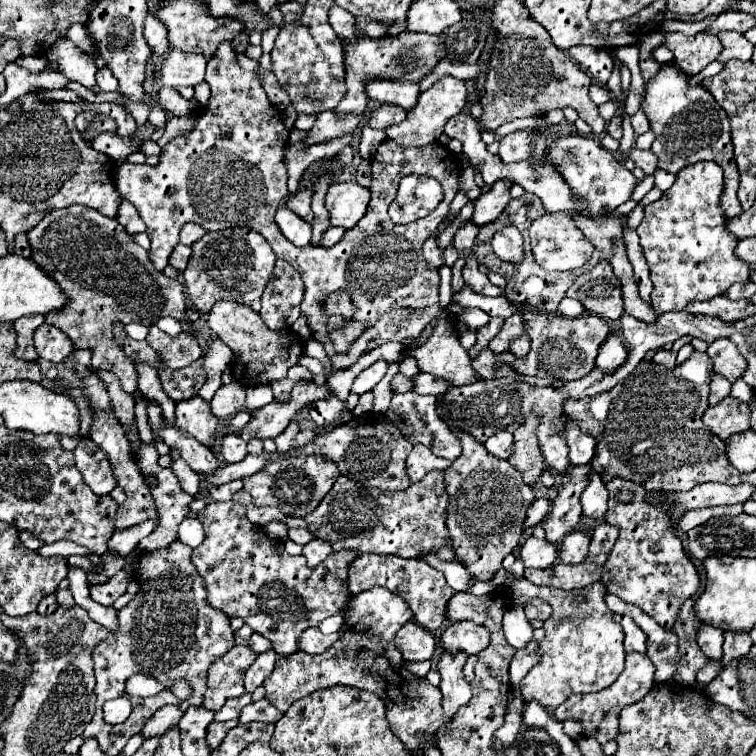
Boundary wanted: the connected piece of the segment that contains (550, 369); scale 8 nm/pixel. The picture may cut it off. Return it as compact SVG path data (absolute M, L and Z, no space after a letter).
M526 311L524 315L526 329L532 341L530 353L526 359L518 359L512 353L502 353L498 359L502 363L508 363L514 371L524 375L536 375L536 377L556 377L556 379L578 379L590 373L594 367L594 357L598 355L598 347L610 333L606 323L600 317L594 317L592 313L584 313L576 319L566 319L556 313L532 313Z

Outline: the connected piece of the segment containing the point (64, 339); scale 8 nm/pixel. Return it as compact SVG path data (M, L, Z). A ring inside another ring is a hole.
M40 325L34 333L34 345L36 345L36 351L42 359L46 361L54 361L54 363L60 363L74 347L70 345L70 339L64 331L60 331L58 327L54 325Z

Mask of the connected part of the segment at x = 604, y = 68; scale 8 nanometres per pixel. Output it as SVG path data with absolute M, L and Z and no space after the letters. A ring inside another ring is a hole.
M574 47L570 49L570 57L576 63L580 63L594 79L598 79L600 85L608 83L614 67L614 59L610 51L598 47Z

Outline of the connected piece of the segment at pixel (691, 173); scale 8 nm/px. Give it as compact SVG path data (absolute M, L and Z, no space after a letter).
M700 161L682 169L674 185L644 209L644 219L636 231L650 265L650 279L654 283L652 307L656 313L682 311L692 299L710 301L732 283L748 281L750 265L734 257L738 239L724 231L726 217L718 209L720 193L722 169L712 161Z

